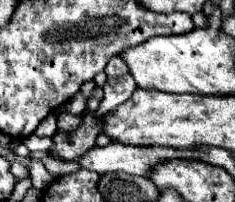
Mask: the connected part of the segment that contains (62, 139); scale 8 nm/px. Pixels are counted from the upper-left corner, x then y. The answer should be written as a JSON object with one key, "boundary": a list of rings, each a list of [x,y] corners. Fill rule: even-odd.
{"boundary":[[[92,112],[84,114],[84,122],[74,132],[56,132],[52,136],[54,146],[50,148],[50,156],[60,160],[76,160],[86,150],[96,144],[96,136],[100,134],[100,120],[94,118]]]}

